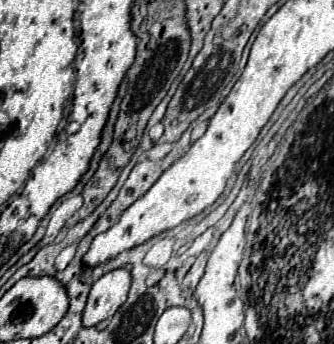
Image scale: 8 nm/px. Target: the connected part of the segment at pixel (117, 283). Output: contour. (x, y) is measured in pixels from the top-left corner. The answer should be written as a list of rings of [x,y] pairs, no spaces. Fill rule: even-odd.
[[[125,267],[113,269],[97,279],[89,291],[89,299],[83,311],[83,325],[93,327],[103,319],[109,319],[125,303],[131,287],[131,273]]]

